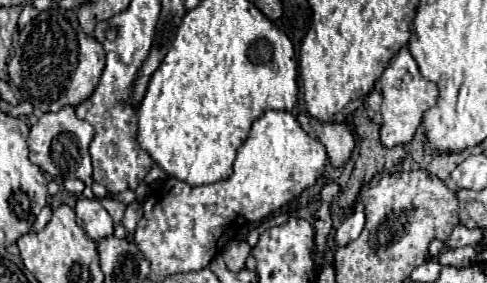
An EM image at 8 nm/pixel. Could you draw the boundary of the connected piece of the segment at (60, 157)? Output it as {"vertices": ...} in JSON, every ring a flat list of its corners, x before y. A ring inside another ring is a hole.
{"vertices":[[64,107,58,113,44,113,36,125,32,125,28,135,29,159,42,171,62,177,62,179,80,179,84,185,92,185,92,165,88,145,94,137,90,123,76,117,74,107]]}

